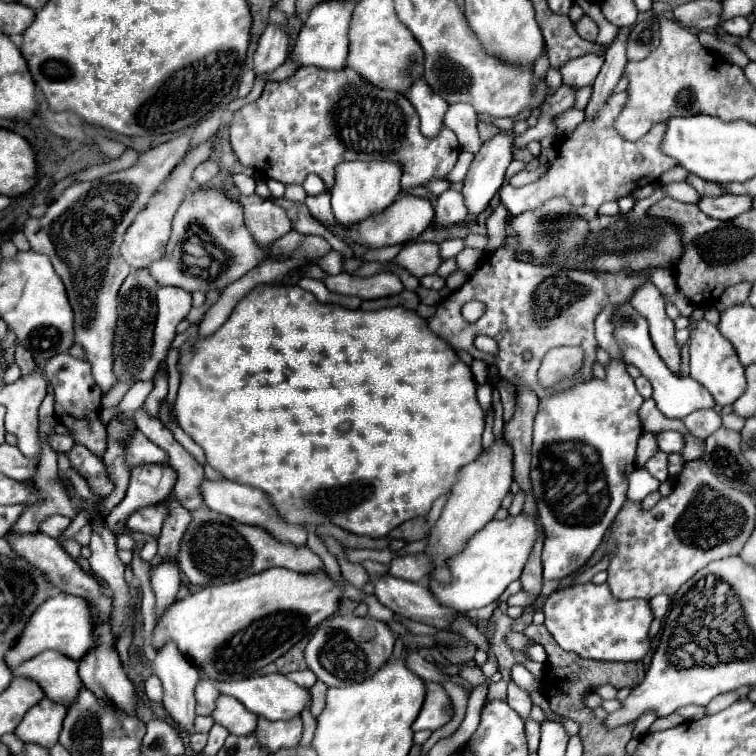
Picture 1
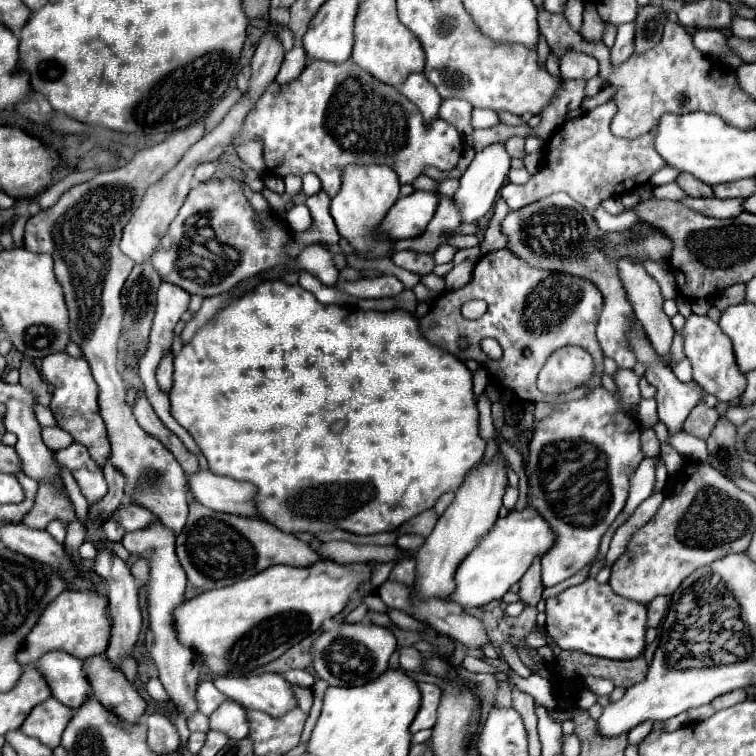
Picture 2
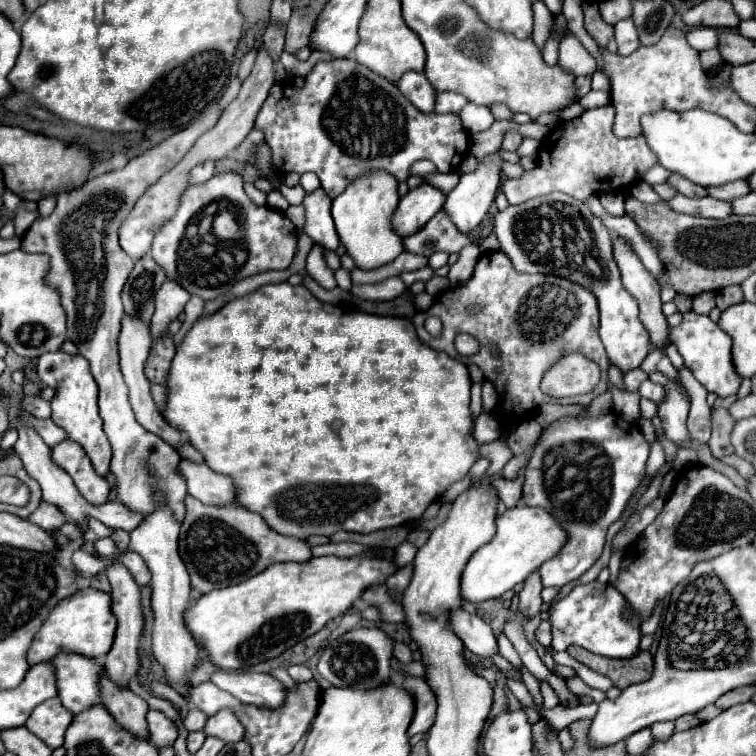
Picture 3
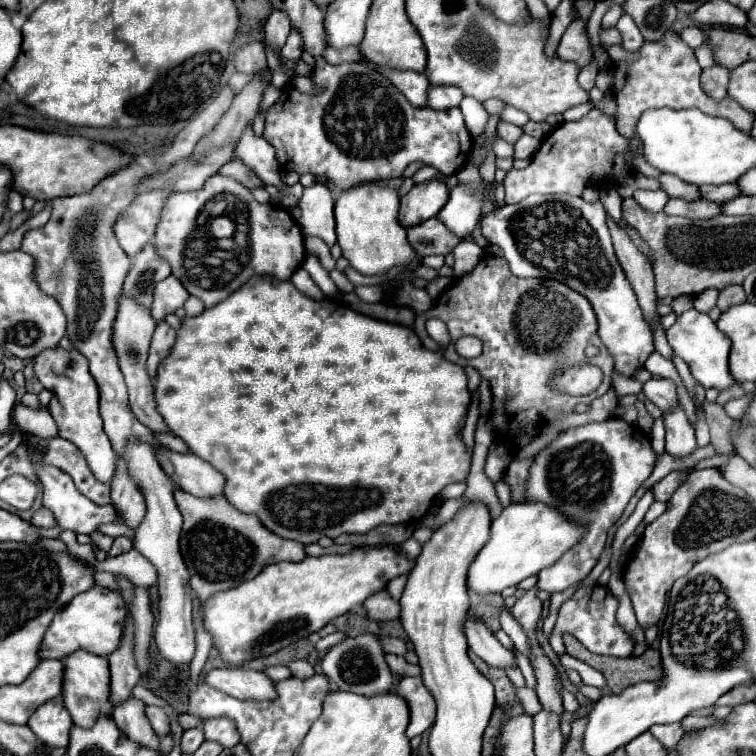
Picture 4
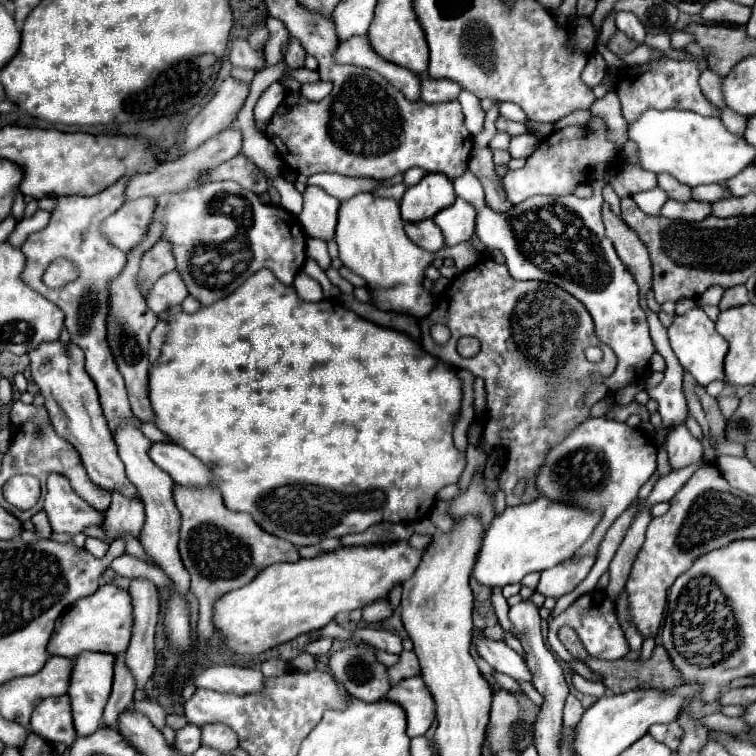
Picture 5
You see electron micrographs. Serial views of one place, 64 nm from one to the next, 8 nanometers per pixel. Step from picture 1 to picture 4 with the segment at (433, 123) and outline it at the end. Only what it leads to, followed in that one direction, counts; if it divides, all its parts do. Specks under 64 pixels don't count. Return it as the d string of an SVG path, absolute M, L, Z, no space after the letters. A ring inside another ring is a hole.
M384 72L388 80L416 106L416 108L426 108L428 106L428 78L420 72Z

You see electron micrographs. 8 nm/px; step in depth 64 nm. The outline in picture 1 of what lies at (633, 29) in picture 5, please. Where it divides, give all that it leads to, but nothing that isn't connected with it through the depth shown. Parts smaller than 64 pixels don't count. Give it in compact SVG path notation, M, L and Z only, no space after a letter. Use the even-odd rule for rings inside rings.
M622 28L616 42L608 48L606 52L606 62L600 70L600 74L596 76L594 84L592 84L592 98L586 106L586 120L592 120L596 118L596 114L604 108L604 104L610 100L612 96L612 90L616 88L620 76L624 74L624 64L628 62L626 60L626 50L624 50L624 44L626 44L626 36L628 36L630 28Z

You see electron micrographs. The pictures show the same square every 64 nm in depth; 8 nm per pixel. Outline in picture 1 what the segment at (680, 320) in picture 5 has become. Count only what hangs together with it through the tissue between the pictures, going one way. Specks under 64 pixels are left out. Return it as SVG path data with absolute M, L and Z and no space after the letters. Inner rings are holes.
M692 322L692 336L690 336L690 376L700 382L714 398L718 406L734 404L746 392L746 376L744 366L740 364L734 346L720 334L714 324Z

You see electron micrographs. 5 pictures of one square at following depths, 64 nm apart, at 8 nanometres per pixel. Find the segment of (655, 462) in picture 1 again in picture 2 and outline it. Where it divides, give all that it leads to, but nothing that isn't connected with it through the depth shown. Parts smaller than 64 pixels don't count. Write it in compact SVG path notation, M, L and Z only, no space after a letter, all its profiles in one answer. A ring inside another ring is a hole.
M658 456L658 462L656 462L656 490L654 492L662 492L664 486L666 486L666 480L668 480L668 472L666 472L662 456Z

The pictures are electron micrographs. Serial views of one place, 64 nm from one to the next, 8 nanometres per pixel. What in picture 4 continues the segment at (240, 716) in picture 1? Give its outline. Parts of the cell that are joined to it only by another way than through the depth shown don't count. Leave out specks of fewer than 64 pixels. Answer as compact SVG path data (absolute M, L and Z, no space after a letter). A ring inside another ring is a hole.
M226 716L204 720L202 728L204 728L206 740L214 740L214 742L222 744L224 748L232 748L232 746L236 746L236 742L240 742L240 732L238 732L234 720L226 718Z

